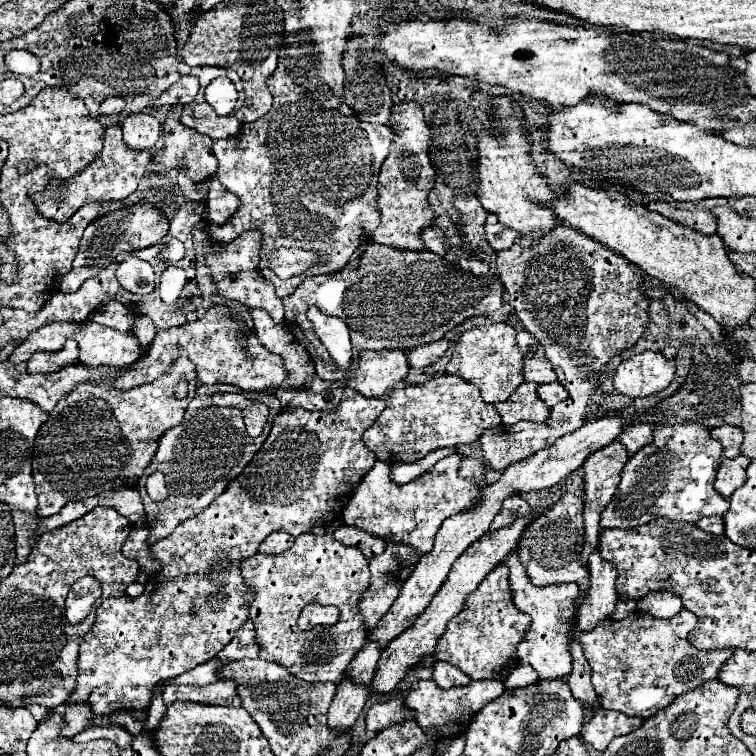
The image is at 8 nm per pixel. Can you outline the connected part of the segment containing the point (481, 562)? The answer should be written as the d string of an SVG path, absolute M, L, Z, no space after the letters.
M516 519L514 523L498 529L498 531L490 531L486 535L482 535L480 539L476 539L462 555L460 559L454 561L448 579L442 583L442 587L438 589L438 593L432 597L430 605L416 617L414 625L410 625L406 631L402 631L398 637L394 637L382 651L382 659L378 661L378 675L374 675L374 681L370 685L372 693L380 695L380 693L390 693L408 673L408 669L412 665L416 665L422 657L432 655L440 635L444 633L448 621L452 617L458 615L458 611L462 611L464 601L470 593L476 591L476 587L482 583L482 579L518 545L518 539L524 531L524 527L530 523L530 519Z

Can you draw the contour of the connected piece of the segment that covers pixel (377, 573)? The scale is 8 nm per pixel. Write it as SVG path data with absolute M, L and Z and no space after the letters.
M386 541L384 553L382 555L376 555L374 559L370 559L370 563L368 563L368 567L370 567L370 585L362 593L362 599L358 601L358 611L360 611L362 619L364 619L366 629L368 629L368 639L370 639L370 633L374 631L374 627L378 627L380 619L392 607L392 603L398 597L404 581L414 571L418 559L420 559L420 555L414 551L414 547L410 547L408 543L402 543L402 541L396 541L396 543L394 541Z

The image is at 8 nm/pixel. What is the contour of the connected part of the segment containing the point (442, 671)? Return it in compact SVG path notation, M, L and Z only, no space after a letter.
M436 663L434 665L434 681L442 687L442 689L450 689L450 687L466 687L470 683L470 677L464 675L460 669L456 669L450 663Z

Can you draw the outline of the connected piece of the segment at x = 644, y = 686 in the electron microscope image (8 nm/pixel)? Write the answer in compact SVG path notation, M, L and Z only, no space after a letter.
M682 609L668 621L632 613L622 621L606 619L592 631L582 633L584 655L592 667L592 685L602 699L602 707L648 719L656 711L666 709L684 691L718 679L722 665L734 655L734 649L708 653L694 649L686 641L686 635L697 622L696 615L688 609Z

